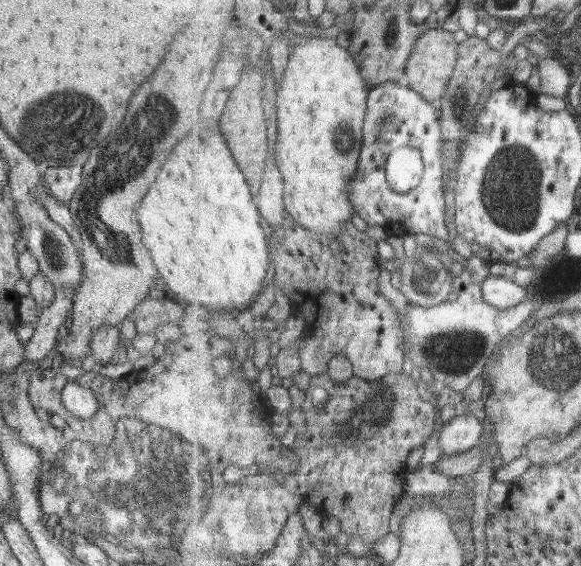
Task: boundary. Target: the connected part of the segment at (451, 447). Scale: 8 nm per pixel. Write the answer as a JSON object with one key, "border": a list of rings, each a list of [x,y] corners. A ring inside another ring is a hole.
{"border":[[[459,412],[451,422],[443,426],[439,443],[444,454],[464,453],[480,446],[482,436],[488,428],[487,422],[478,416]]]}

